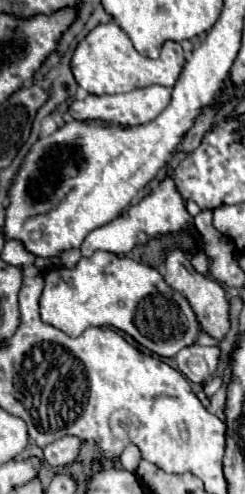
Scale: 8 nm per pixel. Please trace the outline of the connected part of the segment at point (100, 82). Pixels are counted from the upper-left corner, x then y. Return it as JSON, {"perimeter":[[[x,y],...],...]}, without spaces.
{"perimeter":[[[99,24],[95,26],[75,48],[71,58],[71,70],[74,78],[89,94],[123,94],[137,88],[161,84],[161,86],[173,86],[181,74],[181,68],[185,64],[183,48],[177,42],[165,42],[159,58],[147,58],[139,54],[129,36],[115,24]]]}

